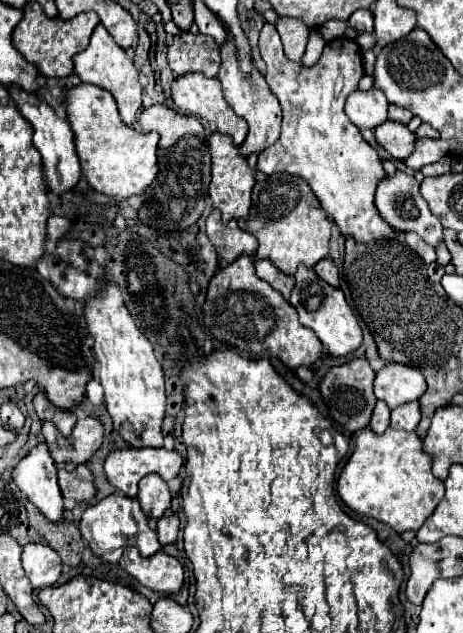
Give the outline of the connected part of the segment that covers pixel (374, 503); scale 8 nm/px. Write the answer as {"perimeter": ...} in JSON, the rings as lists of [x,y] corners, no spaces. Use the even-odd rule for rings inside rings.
{"perimeter":[[[363,428],[357,436],[355,452],[339,476],[337,492],[353,512],[371,516],[401,534],[423,526],[443,498],[445,486],[433,476],[431,456],[423,452],[415,432],[387,428],[385,434],[375,434]]]}

